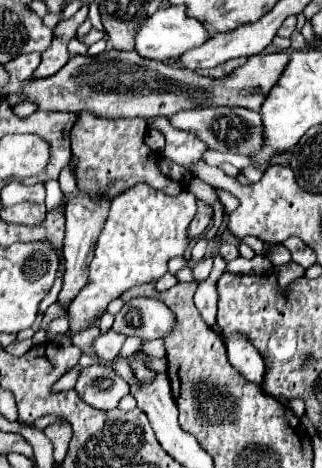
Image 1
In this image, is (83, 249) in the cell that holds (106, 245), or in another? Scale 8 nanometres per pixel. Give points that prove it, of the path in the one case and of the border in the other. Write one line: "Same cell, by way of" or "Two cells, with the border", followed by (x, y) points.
Two cells, with the border (67, 308), (79, 292), (88, 284), (89, 265), (94, 258), (98, 237), (105, 225), (112, 204), (111, 201)

